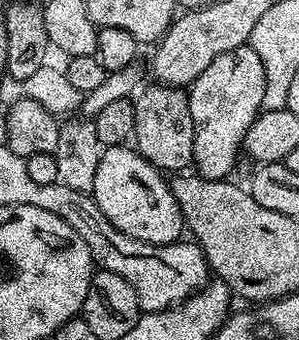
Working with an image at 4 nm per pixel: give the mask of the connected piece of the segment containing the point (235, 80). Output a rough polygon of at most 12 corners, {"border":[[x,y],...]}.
{"border":[[250,44],[217,55],[187,93],[193,169],[232,176],[265,99]]}

